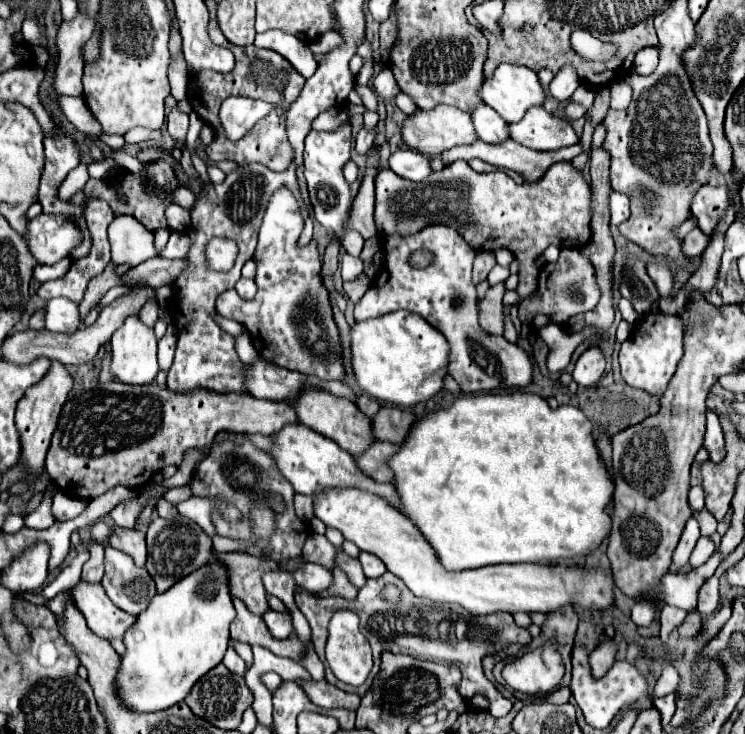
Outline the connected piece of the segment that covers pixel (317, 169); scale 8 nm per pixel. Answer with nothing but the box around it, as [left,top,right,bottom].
[304,128,364,256]

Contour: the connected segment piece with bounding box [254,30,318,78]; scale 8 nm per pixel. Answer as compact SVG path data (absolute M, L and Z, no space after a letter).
M268 30L264 34L256 34L254 44L258 48L268 48L282 54L304 78L310 78L316 72L318 62L314 60L312 50L292 34L286 34L280 30Z

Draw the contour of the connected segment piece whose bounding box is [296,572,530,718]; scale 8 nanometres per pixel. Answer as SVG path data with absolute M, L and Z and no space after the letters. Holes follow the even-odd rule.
M390 572L382 574L380 578L374 578L374 580L368 580L364 588L360 588L358 596L354 600L344 600L340 596L328 596L328 598L322 598L322 596L314 596L314 594L308 594L308 592L300 592L296 594L296 604L298 608L302 610L302 614L306 616L306 620L310 622L310 628L312 628L312 634L314 634L314 646L316 646L316 654L318 652L318 632L328 632L328 622L332 618L332 614L336 610L342 610L342 608L348 608L348 610L354 610L358 616L360 616L360 624L362 624L362 634L366 638L372 640L374 644L374 670L370 672L370 678L366 680L364 686L360 688L348 688L344 686L340 680L334 678L334 674L330 670L326 670L326 680L342 690L350 690L350 692L356 692L358 696L364 696L370 686L372 686L372 678L380 672L380 656L382 652L392 652L392 654L410 654L410 656L418 656L418 658L426 658L426 660L434 660L434 662L448 662L448 664L454 664L462 670L462 682L458 686L458 692L464 696L464 698L472 698L476 692L482 692L490 698L490 708L488 712L496 718L500 716L506 716L512 708L512 702L506 700L496 688L492 682L488 682L488 678L484 676L482 672L482 656L486 654L496 654L498 650L502 650L506 644L514 644L514 642L530 642L530 634L526 628L520 628L510 614L506 612L496 612L494 616L486 616L486 618L472 618L468 612L464 612L460 606L454 606L454 604L446 604L444 606L436 606L428 600L422 600L422 598L416 598L404 584L402 580L394 578ZM384 584L396 584L400 588L400 604L396 604L396 608L386 608L384 606L384 600L382 600L382 588ZM446 620L448 624L448 630L450 632L440 632L440 626L442 622Z

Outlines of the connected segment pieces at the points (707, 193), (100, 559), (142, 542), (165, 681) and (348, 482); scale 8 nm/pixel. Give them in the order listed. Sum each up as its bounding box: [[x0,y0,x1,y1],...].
[[692,186,728,234],[82,542,104,582],[110,528,146,568],[114,562,234,712],[270,424,400,508]]

